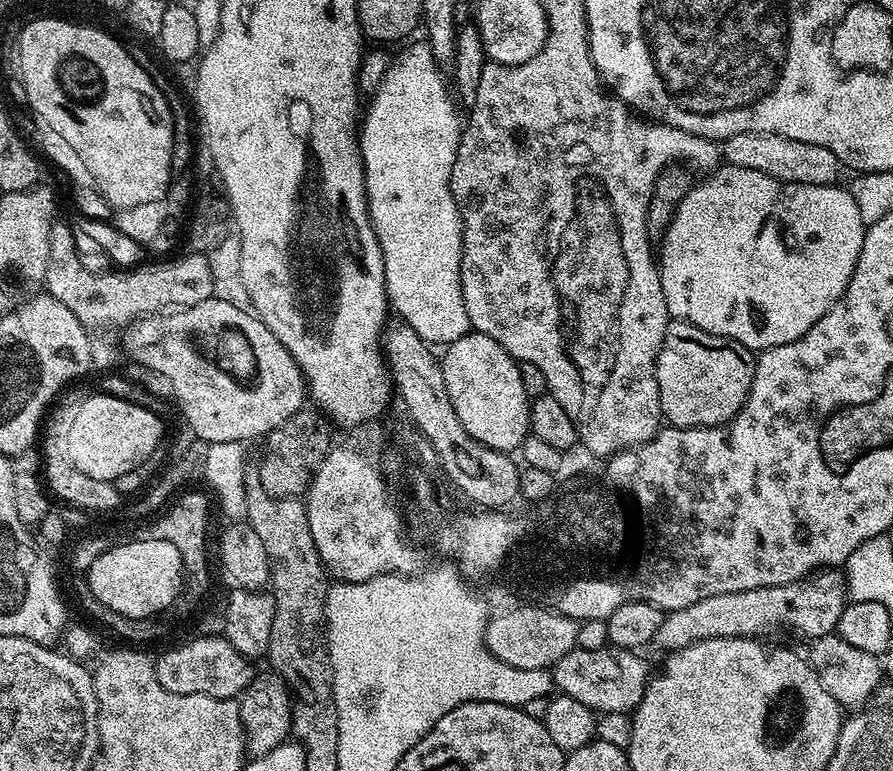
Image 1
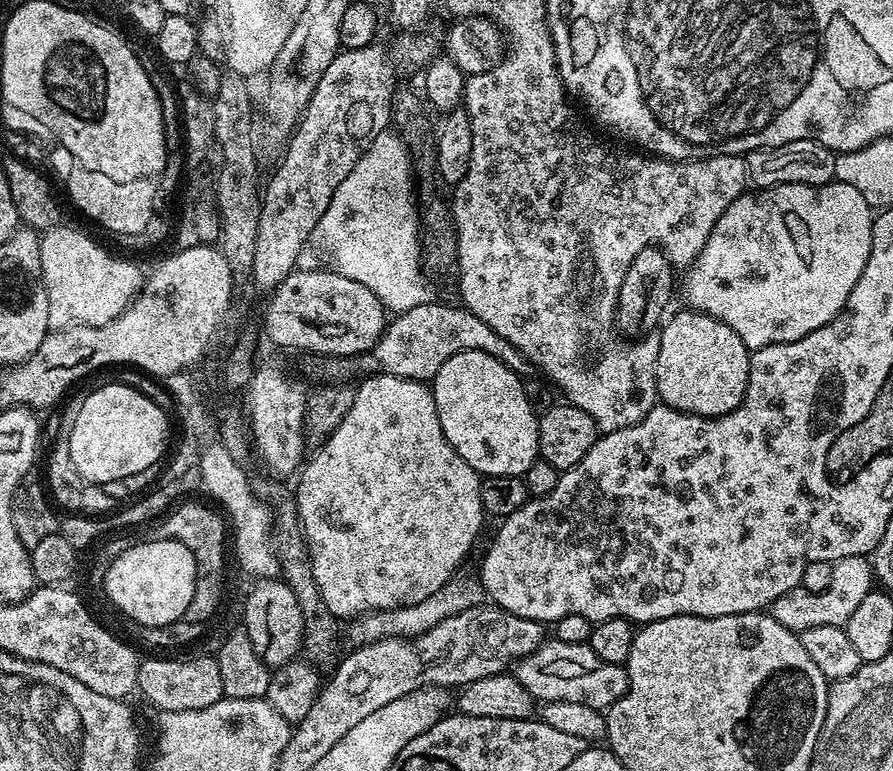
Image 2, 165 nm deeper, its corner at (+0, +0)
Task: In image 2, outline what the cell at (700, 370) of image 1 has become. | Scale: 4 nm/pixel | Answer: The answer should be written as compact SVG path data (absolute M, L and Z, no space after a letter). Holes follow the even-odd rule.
M683 311L677 316L669 315L659 329L661 332L658 332L660 349L656 390L659 399L671 408L689 412L692 416L724 416L727 412L733 412L746 394L750 349L730 326L726 326L726 322L704 312Z

